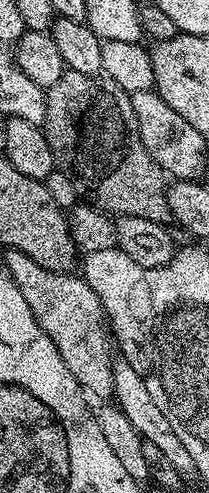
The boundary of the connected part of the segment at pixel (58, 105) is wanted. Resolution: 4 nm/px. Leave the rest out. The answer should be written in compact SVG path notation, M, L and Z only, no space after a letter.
M64 72L59 82L47 90L43 131L53 151L56 171L71 178L71 186L84 203L114 218L134 216L170 223L167 174L143 146L130 93L115 86L115 82Z

